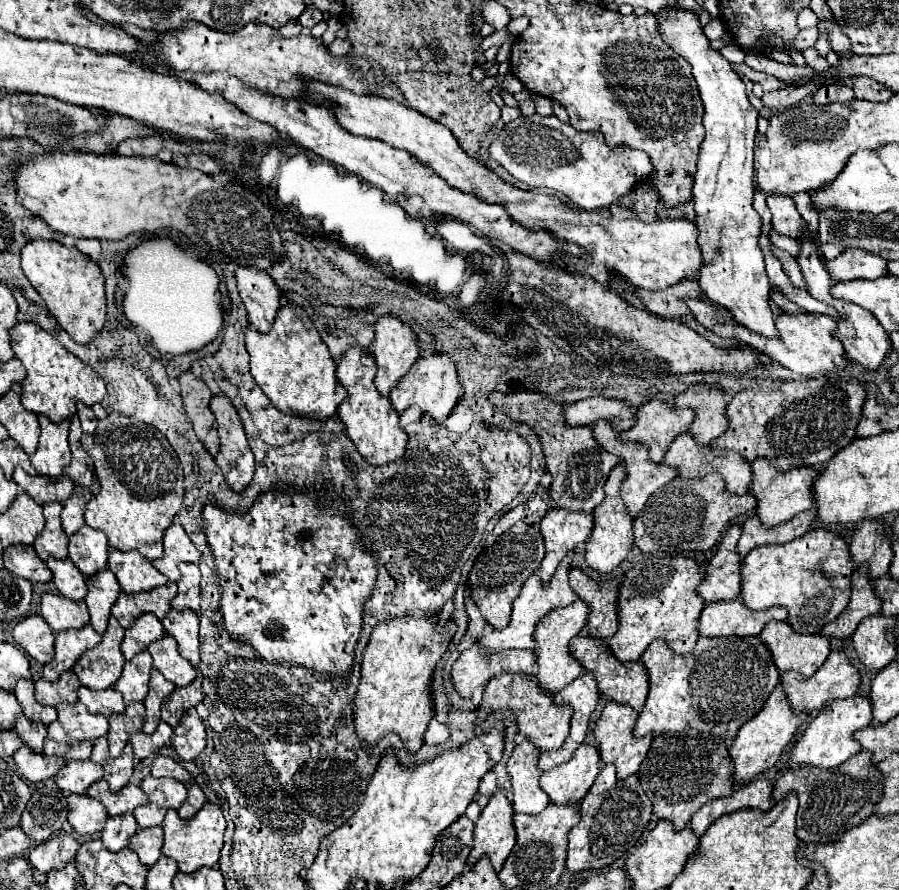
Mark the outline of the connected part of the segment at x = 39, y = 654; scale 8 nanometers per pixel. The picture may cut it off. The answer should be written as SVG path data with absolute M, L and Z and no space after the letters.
M38 614L20 620L12 636L16 644L24 648L40 664L46 664L54 654L54 632L46 624L46 620L42 620L42 616Z

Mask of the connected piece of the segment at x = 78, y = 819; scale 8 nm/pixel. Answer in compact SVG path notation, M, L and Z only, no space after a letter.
M88 794L68 796L68 822L78 834L90 836L94 832L100 832L106 824L106 818L108 812L102 802L90 798Z

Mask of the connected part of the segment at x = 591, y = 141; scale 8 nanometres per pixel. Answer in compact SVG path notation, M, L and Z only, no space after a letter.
M520 116L508 124L504 124L500 138L494 138L492 144L486 148L488 156L498 162L516 182L528 188L544 188L552 192L560 192L568 198L568 202L582 210L600 210L608 208L614 200L622 198L634 184L646 182L648 172L652 172L650 158L642 150L632 148L610 148L602 140L600 132L580 132L570 124L558 120L556 116Z

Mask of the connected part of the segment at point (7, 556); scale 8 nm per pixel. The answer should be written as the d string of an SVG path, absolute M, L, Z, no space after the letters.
M12 544L4 550L4 568L14 572L16 576L22 576L30 582L50 582L52 572L46 568L46 564L38 558L32 546L28 544Z

